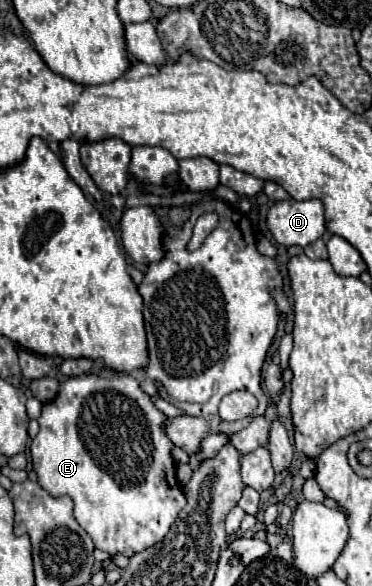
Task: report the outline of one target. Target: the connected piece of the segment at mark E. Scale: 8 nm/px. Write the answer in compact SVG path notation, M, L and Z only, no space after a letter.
M82 374L82 376L72 376L72 378L66 378L62 384L60 384L60 390L56 394L56 398L52 402L46 402L42 406L42 414L38 418L40 422L40 432L38 436L30 442L30 452L32 452L32 464L34 464L34 470L38 474L38 484L48 490L52 496L70 496L74 500L74 518L76 522L90 534L92 542L96 548L108 552L110 556L114 554L124 554L124 556L134 556L150 546L154 546L156 542L160 542L172 522L178 518L180 510L186 506L186 496L184 496L184 490L182 490L182 484L178 482L176 478L176 462L172 458L172 440L168 438L168 434L164 432L164 424L166 424L166 416L154 406L152 398L140 388L140 382L130 376L130 374L116 374L116 376L110 376L110 378L100 378L100 376L94 376L94 374Z

